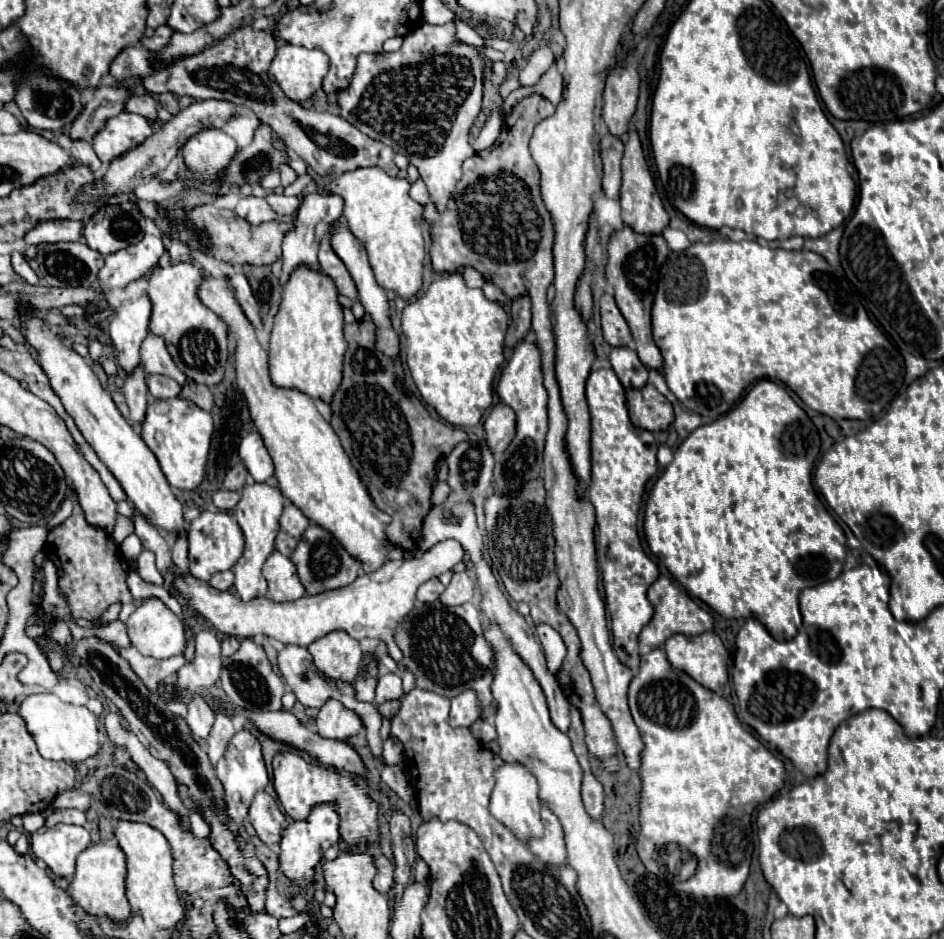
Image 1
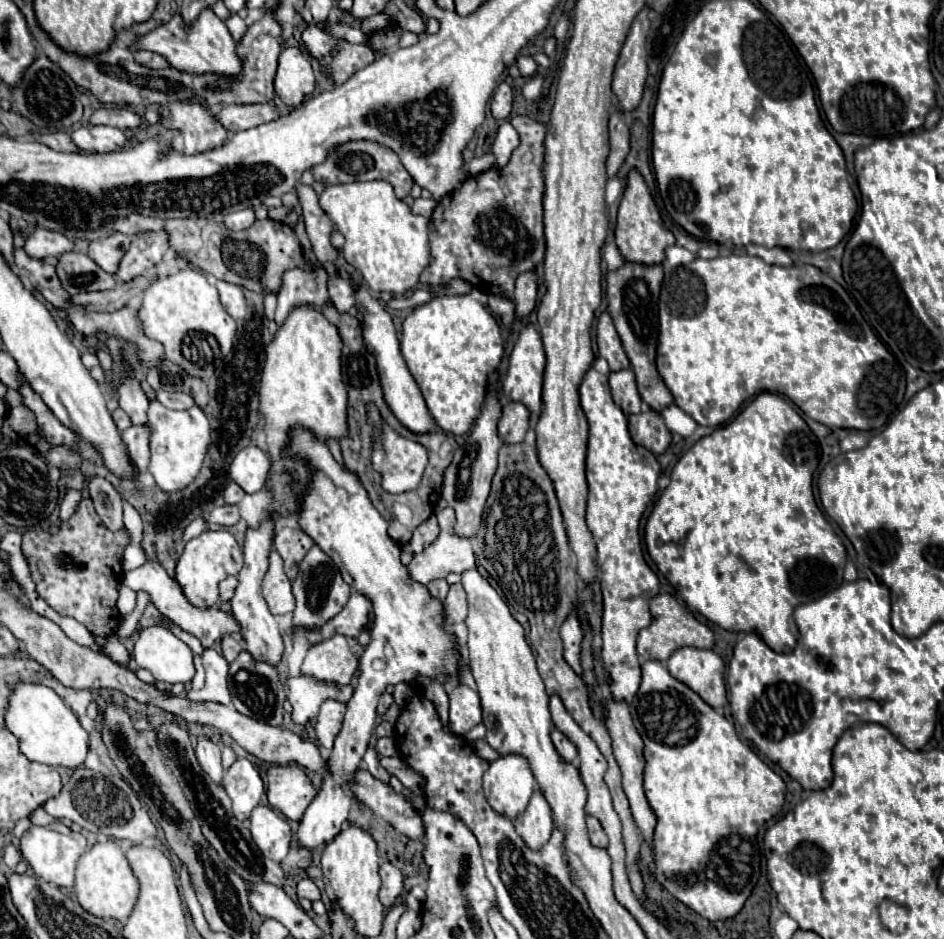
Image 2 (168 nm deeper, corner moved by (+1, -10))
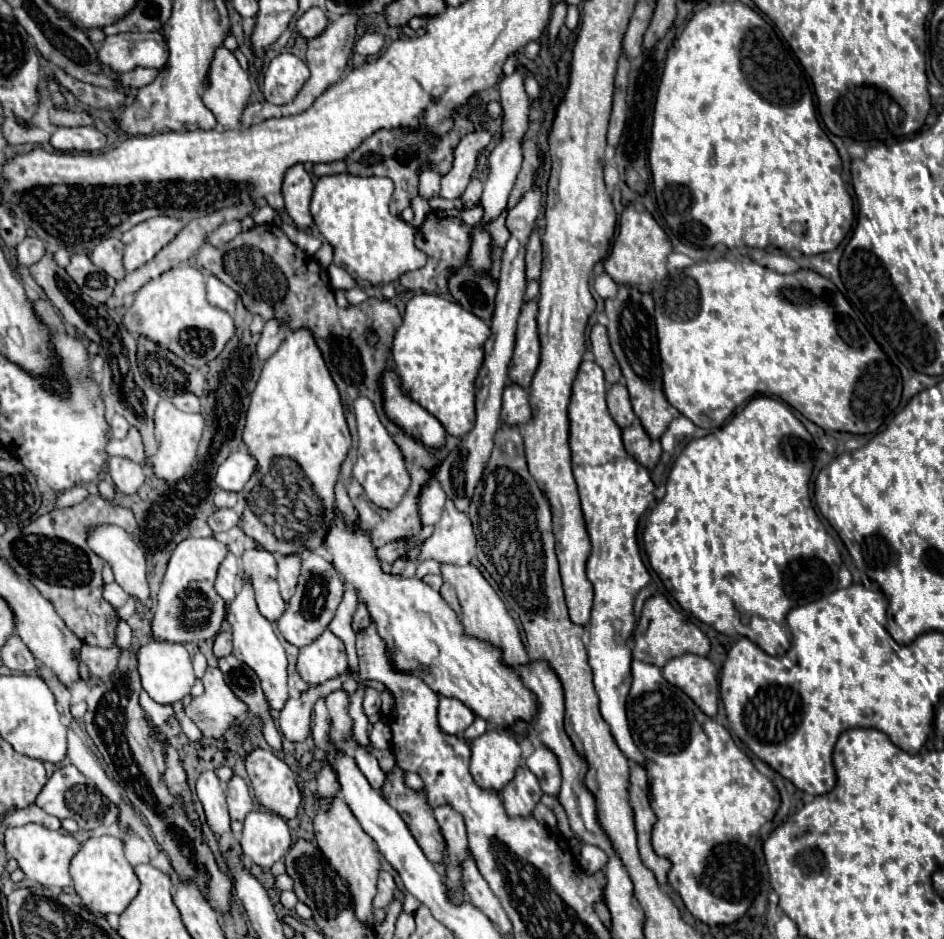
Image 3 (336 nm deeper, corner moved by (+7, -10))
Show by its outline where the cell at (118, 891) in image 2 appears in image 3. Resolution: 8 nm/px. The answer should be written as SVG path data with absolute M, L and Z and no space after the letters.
M116 836L88 838L70 862L70 876L74 880L74 890L82 898L84 906L98 914L122 914L136 898L140 888L138 876L124 856L124 844Z

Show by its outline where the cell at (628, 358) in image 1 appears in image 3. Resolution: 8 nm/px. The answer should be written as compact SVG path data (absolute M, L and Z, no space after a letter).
M612 384L608 390L608 396L606 396L606 402L608 402L608 410L610 410L614 422L620 428L628 428L634 424L636 414L630 406L630 396L628 396L628 390L624 384Z

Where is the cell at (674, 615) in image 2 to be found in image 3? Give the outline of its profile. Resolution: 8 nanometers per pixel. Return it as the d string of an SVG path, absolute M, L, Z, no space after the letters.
M662 594L650 596L644 602L638 626L634 630L632 656L640 662L656 664L658 668L662 668L668 660L688 654L688 652L692 652L696 656L706 656L710 652L710 640L694 622L690 622L690 618L686 614L678 612Z

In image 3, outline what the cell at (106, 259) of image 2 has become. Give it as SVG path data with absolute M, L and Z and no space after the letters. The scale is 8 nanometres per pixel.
M108 238L94 248L90 260L96 266L100 266L104 272L108 272L112 278L122 280L126 274L122 266L122 252L124 252L124 244L118 238Z

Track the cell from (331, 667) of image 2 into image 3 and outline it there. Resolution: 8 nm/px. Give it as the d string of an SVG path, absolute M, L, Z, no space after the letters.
M326 630L318 640L300 648L298 656L298 674L310 686L324 684L340 674L348 672L346 648L344 642Z

